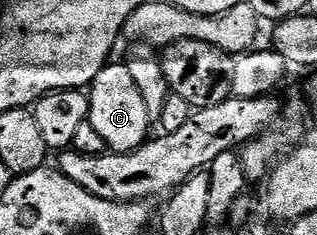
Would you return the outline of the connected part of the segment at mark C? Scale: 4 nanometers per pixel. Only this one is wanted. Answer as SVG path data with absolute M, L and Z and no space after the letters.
M108 62L101 74L89 86L88 121L105 138L108 149L112 152L132 152L141 145L147 143L151 124L153 128L153 117L149 110L145 110L145 98L141 98L141 90L133 83L133 74L129 74L126 63Z

